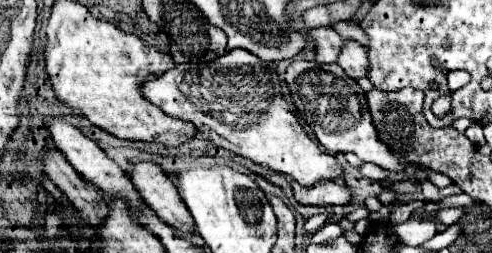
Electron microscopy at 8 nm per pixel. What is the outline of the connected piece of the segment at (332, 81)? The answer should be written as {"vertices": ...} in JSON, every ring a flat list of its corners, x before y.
{"vertices":[[301,63,289,65,285,73,285,85,289,89,295,113,311,127,319,143,331,153,355,153,361,161,379,165,381,169,401,173,405,159,395,157,387,145,379,143,371,115,367,115,367,101,363,99,365,91,351,79,337,63,321,65,319,69,305,71]]}

